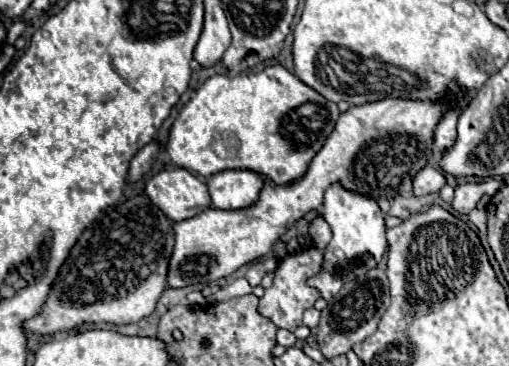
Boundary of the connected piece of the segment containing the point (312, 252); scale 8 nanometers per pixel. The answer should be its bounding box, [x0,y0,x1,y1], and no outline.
[259,247,323,331]

